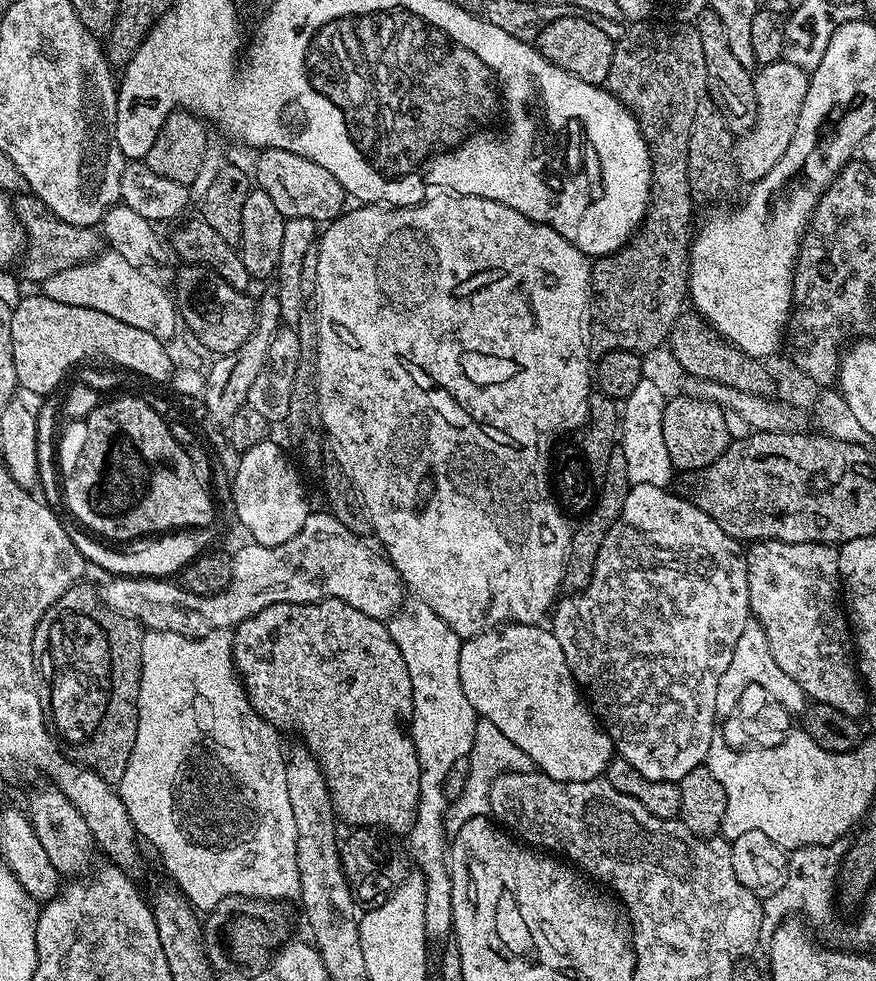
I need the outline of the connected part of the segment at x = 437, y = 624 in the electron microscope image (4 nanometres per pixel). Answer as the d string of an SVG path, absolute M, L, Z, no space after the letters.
M423 606L405 607L386 620L390 638L406 662L406 674L410 674L412 687L412 722L410 731L420 767L420 793L416 817L406 833L406 847L410 860L418 867L418 875L426 886L426 934L429 941L444 942L452 931L452 879L446 859L445 812L450 801L444 796L446 774L458 758L468 757L474 742L477 714L470 706L466 694L462 694L462 682L458 678L458 654L462 637L454 634L434 610Z

